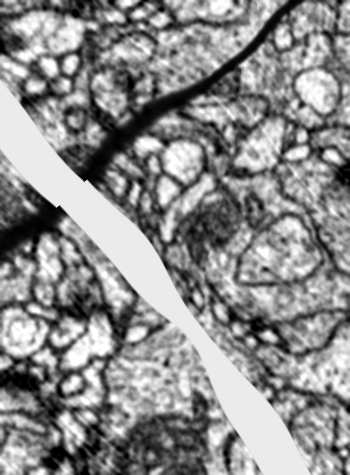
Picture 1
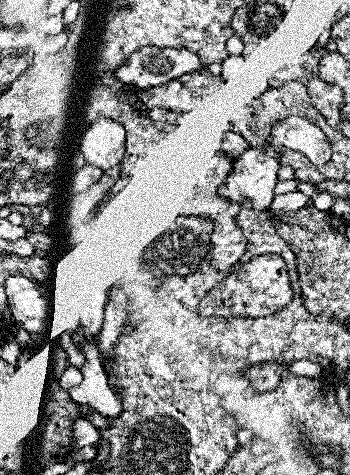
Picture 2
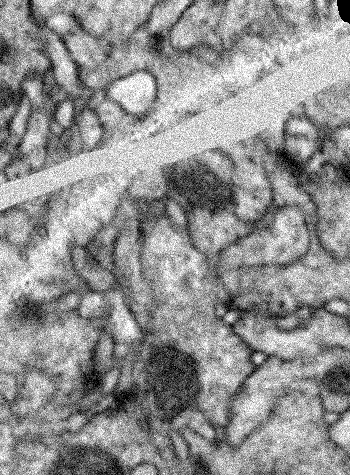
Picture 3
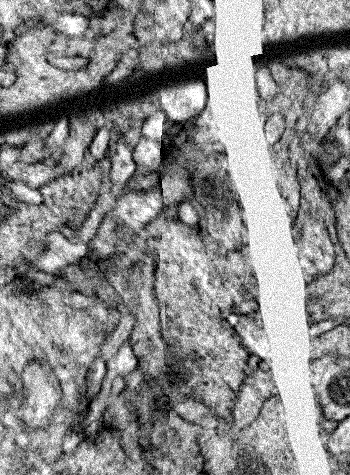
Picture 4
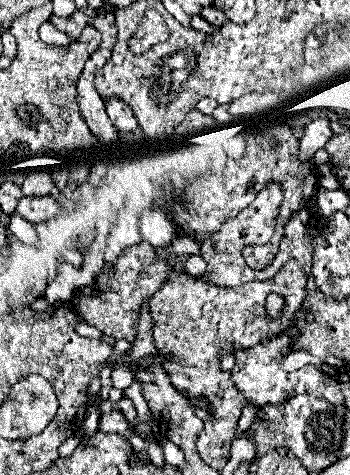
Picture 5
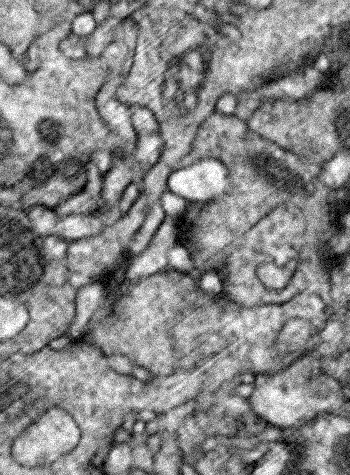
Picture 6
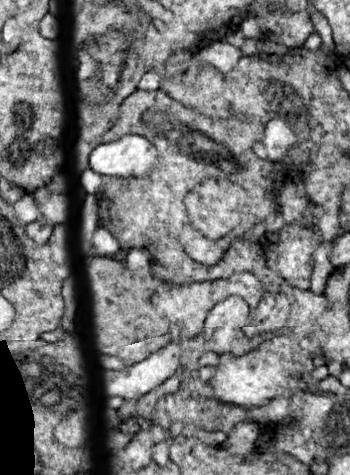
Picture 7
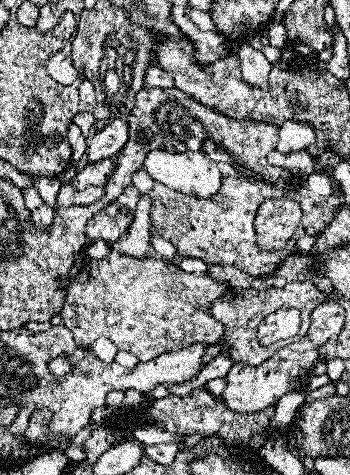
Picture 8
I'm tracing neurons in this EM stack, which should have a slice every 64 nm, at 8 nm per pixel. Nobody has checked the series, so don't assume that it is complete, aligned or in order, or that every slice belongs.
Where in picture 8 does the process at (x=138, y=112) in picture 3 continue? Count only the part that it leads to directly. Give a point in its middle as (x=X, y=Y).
(x=194, y=175)

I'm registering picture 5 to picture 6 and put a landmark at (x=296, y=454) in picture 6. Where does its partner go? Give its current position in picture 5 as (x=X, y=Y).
(x=272, y=430)

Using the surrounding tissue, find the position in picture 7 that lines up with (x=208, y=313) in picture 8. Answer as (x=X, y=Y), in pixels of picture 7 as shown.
(x=157, y=304)

